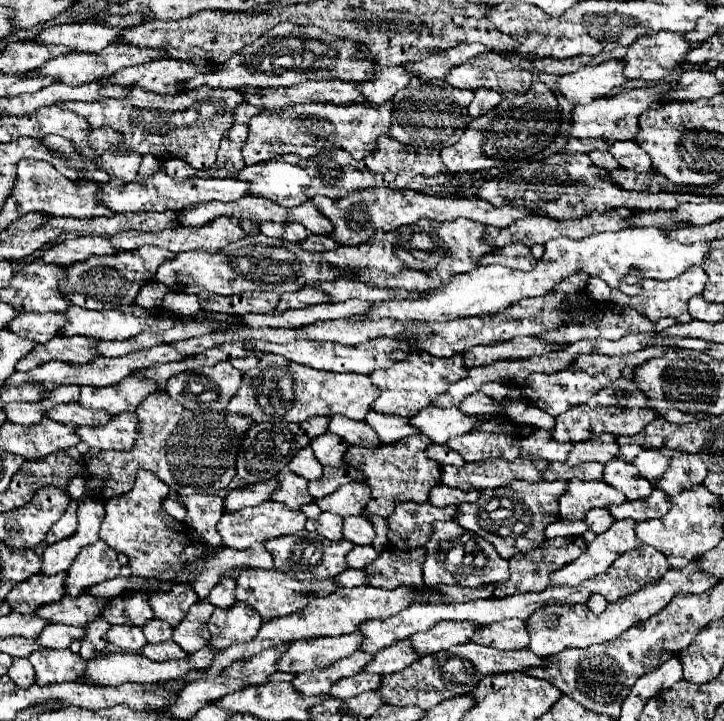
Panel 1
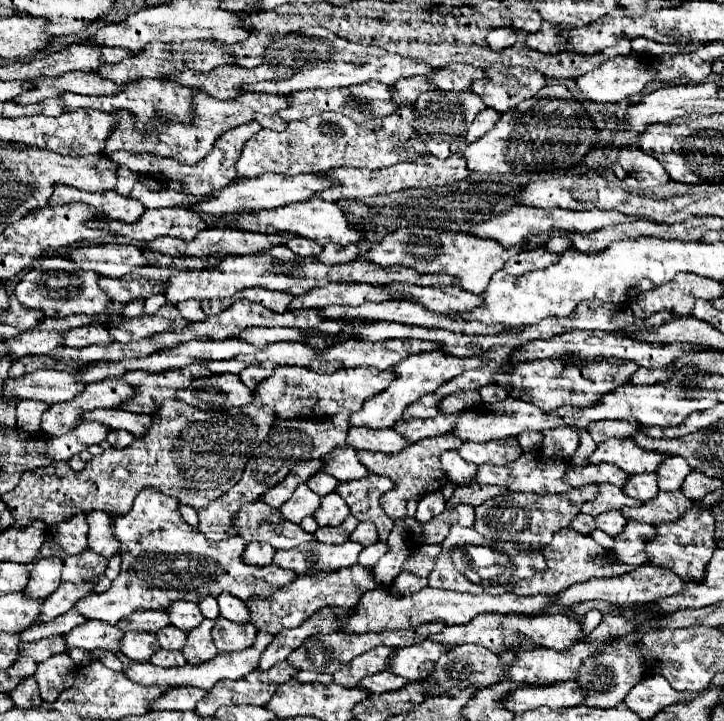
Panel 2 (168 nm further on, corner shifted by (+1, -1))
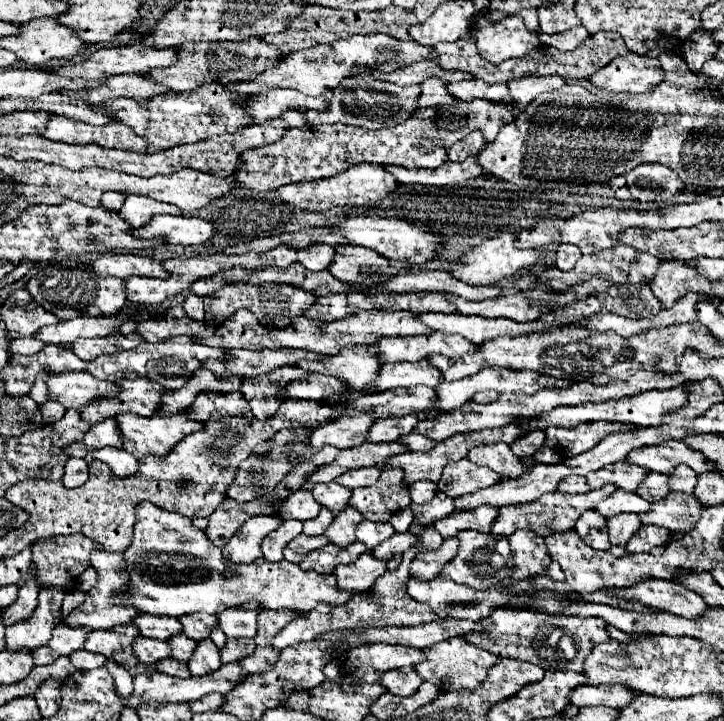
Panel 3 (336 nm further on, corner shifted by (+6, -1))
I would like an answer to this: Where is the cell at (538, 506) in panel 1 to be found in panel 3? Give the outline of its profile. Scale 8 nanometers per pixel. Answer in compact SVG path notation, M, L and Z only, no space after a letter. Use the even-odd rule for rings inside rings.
M605 485L603 489L595 489L595 491L589 491L589 493L583 494L563 494L555 491L546 493L537 499L537 501L531 501L531 503L501 507L501 509L499 509L499 519L493 523L491 533L493 533L493 535L507 537L507 535L515 533L517 529L531 529L533 533L537 533L537 535L541 535L541 537L547 537L547 535L553 535L553 533L569 531L569 529L575 527L575 523L577 523L577 519L581 517L583 511L595 509L597 503L603 501L603 499L607 499L607 495L611 495L615 489L617 489L615 485ZM571 497L573 497L573 503L571 503Z

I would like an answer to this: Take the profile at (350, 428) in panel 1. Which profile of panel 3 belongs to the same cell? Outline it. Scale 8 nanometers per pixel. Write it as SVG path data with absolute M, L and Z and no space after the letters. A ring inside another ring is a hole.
M409 433L409 435L401 437L399 441L401 441L401 443L407 443L407 449L409 449L409 451L423 451L423 453L429 451L429 449L435 445L433 439L427 439L427 437L419 435L419 433Z

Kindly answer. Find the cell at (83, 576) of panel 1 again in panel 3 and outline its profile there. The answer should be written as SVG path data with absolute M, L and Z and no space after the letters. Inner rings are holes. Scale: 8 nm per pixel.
M47 587L39 593L39 603L27 621L7 627L5 641L9 651L33 651L51 639L53 627L59 623L63 589Z

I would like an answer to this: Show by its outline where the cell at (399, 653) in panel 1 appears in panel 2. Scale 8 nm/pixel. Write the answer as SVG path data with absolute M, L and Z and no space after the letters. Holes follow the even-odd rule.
M428 639L412 647L396 647L396 655L392 655L392 663L388 663L386 669L408 681L418 681L434 669L434 663L446 651L450 651L450 647L442 647Z

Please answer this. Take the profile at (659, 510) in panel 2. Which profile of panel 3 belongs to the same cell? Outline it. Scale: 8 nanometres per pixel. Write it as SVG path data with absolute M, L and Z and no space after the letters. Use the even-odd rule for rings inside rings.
M671 493L667 499L657 501L653 511L647 511L639 517L643 525L657 525L675 533L687 533L699 521L701 509L703 505L699 499L695 499L695 495Z

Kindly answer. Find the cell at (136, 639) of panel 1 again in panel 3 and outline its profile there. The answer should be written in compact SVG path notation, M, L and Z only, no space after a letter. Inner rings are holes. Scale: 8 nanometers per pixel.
M141 637L133 643L133 651L137 655L137 659L145 665L153 665L159 663L161 659L169 659L171 657L171 649L169 643L165 641L155 641L155 639L147 639Z

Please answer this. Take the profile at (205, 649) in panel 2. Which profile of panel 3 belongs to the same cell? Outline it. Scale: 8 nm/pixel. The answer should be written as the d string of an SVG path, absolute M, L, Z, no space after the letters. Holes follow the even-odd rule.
M205 639L205 641L197 643L197 649L195 649L195 653L187 665L189 665L191 675L215 673L221 667L219 649L215 647L215 643L211 639Z

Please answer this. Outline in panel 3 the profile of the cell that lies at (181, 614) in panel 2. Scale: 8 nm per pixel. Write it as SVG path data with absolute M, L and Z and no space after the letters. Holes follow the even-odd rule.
M195 613L195 615L183 615L179 617L181 625L183 625L183 633L189 637L189 639L209 639L211 631L215 627L219 627L217 623L217 617L215 615L209 615L209 613Z

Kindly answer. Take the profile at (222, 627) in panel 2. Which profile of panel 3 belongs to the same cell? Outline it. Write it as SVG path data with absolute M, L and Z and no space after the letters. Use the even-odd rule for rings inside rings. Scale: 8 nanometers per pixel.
M229 639L227 647L221 651L221 659L223 663L231 663L231 661L245 659L247 655L253 655L253 651L255 651L253 639Z

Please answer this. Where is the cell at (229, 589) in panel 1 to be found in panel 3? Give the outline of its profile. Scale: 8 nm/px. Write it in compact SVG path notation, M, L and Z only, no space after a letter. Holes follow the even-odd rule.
M227 607L219 615L219 625L229 639L243 639L257 635L257 611L245 611L241 607Z

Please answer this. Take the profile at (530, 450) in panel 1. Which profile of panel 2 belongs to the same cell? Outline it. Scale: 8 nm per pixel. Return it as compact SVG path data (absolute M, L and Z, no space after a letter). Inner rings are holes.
M556 427L542 433L542 455L548 455L548 459L564 459L566 463L574 457L578 449L578 435L568 427Z

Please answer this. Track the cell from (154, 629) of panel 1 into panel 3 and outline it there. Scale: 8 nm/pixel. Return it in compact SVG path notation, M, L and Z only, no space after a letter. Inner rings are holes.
M183 633L173 635L173 637L171 637L167 643L171 645L173 659L177 659L177 661L181 661L181 663L187 663L187 661L191 659L191 655L193 655L195 647L197 647L197 641L187 639Z

